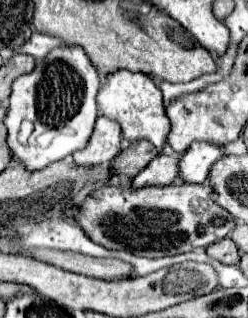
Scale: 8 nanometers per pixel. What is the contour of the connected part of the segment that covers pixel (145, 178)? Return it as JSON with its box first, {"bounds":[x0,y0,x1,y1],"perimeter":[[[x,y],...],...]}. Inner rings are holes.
{"bounds":[133,155,177,189],"perimeter":[[[157,155],[135,179],[133,189],[153,187],[153,185],[169,185],[177,179],[177,159],[167,155]]]}

